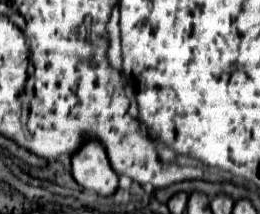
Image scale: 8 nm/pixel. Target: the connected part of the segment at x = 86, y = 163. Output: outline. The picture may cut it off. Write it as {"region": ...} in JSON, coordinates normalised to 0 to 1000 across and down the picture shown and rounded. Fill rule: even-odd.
{"region":[[[369,654],[331,664],[315,701],[285,720],[277,822],[315,879],[354,888],[400,925],[446,907],[454,888],[454,813],[431,794],[400,682]]]}

